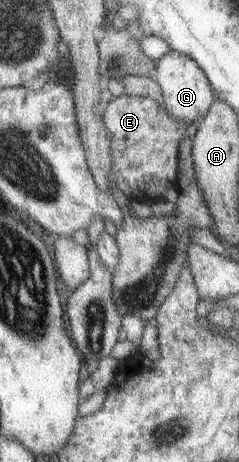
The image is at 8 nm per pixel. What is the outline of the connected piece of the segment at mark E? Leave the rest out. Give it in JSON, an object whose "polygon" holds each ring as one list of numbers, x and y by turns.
{"polygon":[[122,94,113,96,109,102,104,103,102,116,103,124,107,128,109,142,111,142,111,174,115,185,127,197,144,201,147,198,164,196,165,190,175,186,177,180,177,164,179,164,179,143,186,135,185,122,177,121,171,117,159,101,149,96,129,96]]}

